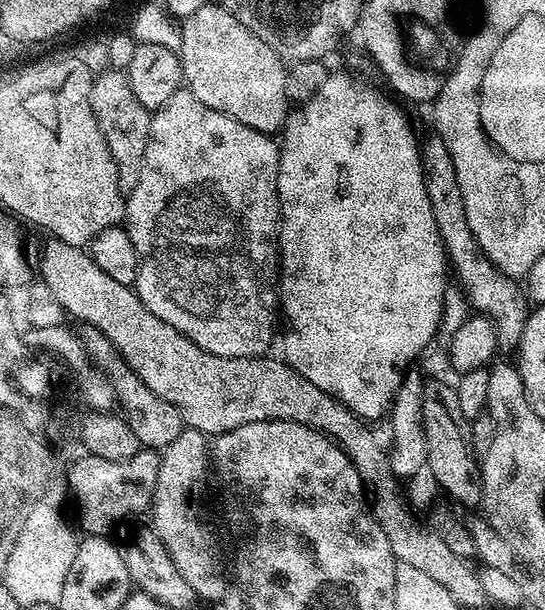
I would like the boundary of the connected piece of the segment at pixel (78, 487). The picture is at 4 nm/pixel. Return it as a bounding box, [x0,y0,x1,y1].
[67,458,153,535]

